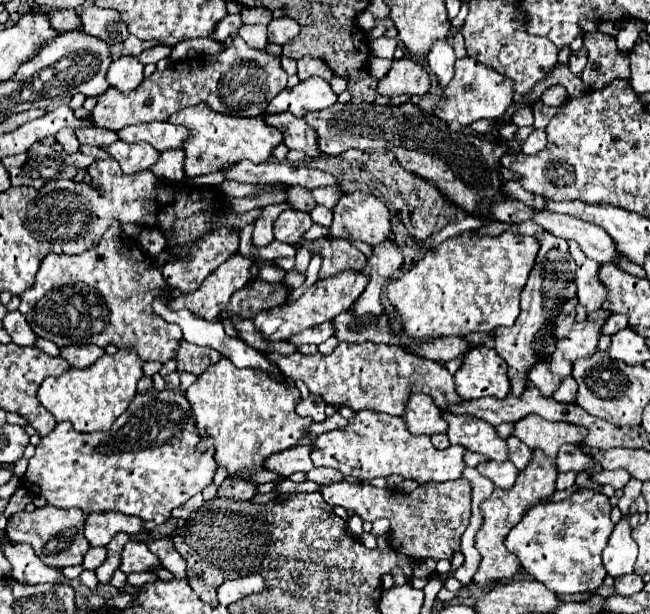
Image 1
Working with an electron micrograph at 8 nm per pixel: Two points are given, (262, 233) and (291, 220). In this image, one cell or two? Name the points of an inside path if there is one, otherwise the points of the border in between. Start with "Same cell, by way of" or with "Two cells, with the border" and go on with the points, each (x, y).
Two cells, with the border (273, 239), (273, 229), (277, 217), (283, 211), (286, 211), (288, 208), (290, 208)

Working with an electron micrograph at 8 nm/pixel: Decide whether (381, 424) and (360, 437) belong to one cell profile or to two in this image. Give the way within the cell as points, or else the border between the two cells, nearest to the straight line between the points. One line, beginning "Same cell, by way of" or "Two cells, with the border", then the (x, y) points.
Same cell, by way of (373, 437)

